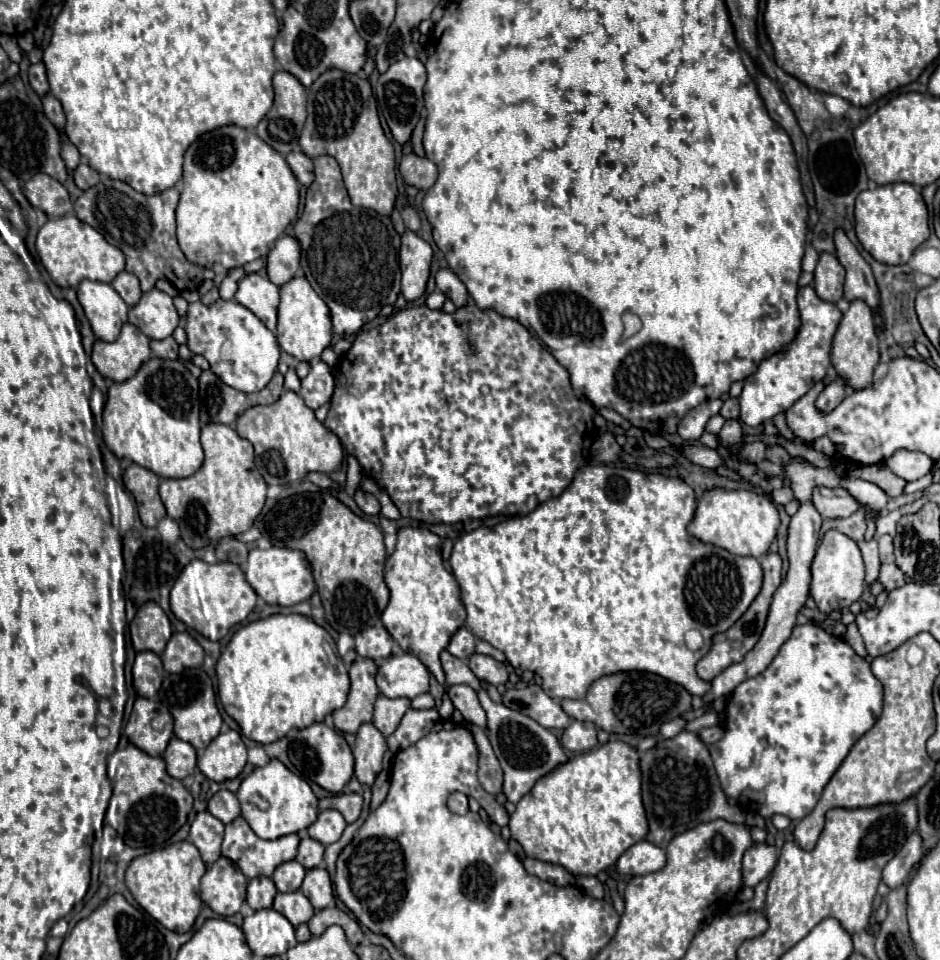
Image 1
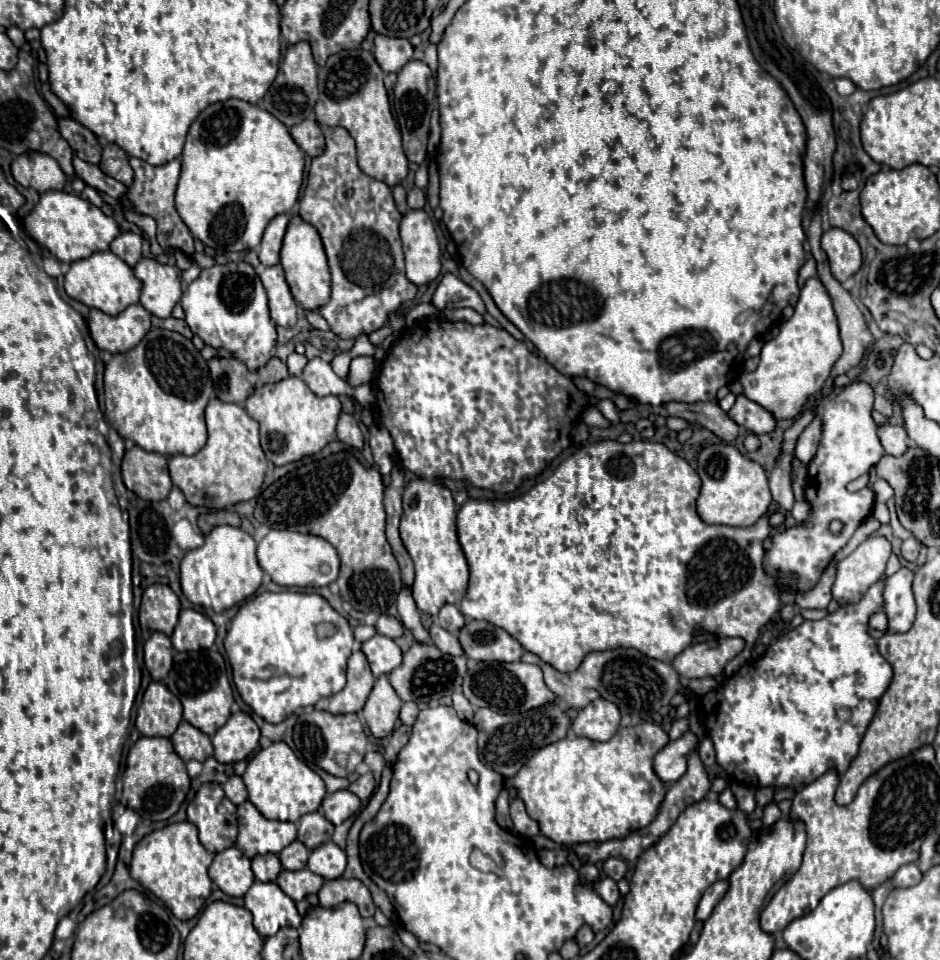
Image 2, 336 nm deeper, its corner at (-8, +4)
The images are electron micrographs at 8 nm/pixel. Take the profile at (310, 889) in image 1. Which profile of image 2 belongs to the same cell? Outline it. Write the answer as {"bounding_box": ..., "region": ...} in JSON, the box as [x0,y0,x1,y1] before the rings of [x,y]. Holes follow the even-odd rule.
{"bounding_box":[308,841,346,879],"region":[[[326,841],[310,853],[308,869],[324,879],[338,879],[346,869],[346,853],[336,843]]]}

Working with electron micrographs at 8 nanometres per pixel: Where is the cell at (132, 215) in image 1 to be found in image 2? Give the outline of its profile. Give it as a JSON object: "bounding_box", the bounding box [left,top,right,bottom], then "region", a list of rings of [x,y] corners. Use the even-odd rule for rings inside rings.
{"bounding_box":[120,157,194,255],"region":[[[130,157],[130,165],[134,169],[134,183],[128,187],[128,195],[124,195],[120,201],[126,199],[132,203],[132,207],[138,213],[144,213],[144,215],[150,215],[156,219],[160,247],[178,247],[186,255],[192,255],[194,253],[192,235],[174,207],[174,193],[176,193],[176,185],[178,185],[178,177],[180,177],[180,159],[172,159],[164,165],[154,167],[138,157]]]}

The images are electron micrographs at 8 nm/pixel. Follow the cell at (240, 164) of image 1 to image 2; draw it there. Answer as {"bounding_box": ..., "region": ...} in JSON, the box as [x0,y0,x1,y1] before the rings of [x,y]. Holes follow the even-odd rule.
{"bounding_box":[176,99,304,251],"region":[[[228,99],[206,107],[190,125],[184,151],[182,171],[176,189],[176,209],[190,233],[214,251],[244,251],[256,249],[260,235],[272,215],[280,215],[292,209],[298,201],[298,193],[304,179],[304,153],[280,123],[268,111],[246,103],[242,99]]]}

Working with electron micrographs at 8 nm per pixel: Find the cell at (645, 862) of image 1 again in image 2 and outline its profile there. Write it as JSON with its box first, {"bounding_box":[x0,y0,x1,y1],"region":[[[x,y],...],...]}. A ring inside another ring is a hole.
{"bounding_box":[602,857,628,881],"region":[[[610,857],[610,859],[606,859],[606,861],[604,861],[604,867],[602,867],[602,871],[604,871],[608,877],[612,877],[614,881],[620,881],[620,879],[626,875],[628,867],[626,867],[626,863],[624,863],[622,859]]]}

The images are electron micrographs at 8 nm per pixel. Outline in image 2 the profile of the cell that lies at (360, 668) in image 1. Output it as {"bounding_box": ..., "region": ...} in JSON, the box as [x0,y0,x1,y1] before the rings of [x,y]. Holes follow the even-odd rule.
{"bounding_box":[330,649,376,713],"region":[[[356,649],[350,659],[348,659],[348,669],[346,669],[346,687],[330,697],[330,713],[358,713],[362,711],[376,677],[372,671],[368,671],[368,661],[364,659],[364,653]]]}

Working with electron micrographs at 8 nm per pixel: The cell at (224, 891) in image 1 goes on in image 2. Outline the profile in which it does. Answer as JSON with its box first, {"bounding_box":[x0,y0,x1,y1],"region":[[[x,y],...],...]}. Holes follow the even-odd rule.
{"bounding_box":[210,847,254,897],"region":[[[236,847],[216,853],[210,865],[210,879],[230,897],[242,897],[254,883],[250,859]]]}

